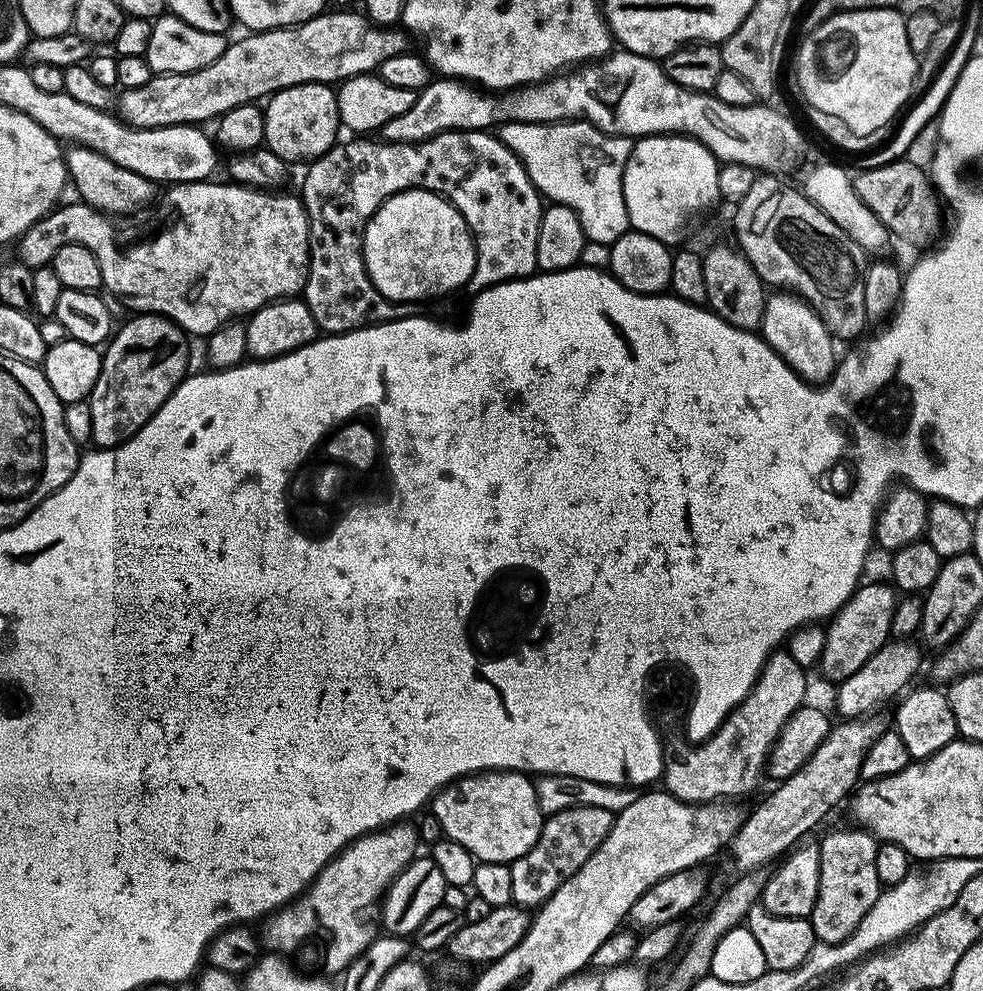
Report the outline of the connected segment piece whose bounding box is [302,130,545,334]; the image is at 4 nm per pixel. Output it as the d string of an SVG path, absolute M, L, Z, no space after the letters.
M477 130L475 132L443 132L437 136L431 136L429 140L421 140L415 144L390 144L379 142L374 138L352 138L349 144L337 142L324 156L311 161L307 165L308 173L304 176L304 192L302 199L304 208L308 211L308 281L304 284L302 299L307 304L310 314L314 314L314 322L317 329L324 334L339 334L341 332L353 332L359 328L367 328L369 324L384 324L387 320L400 320L400 303L390 301L376 289L371 278L367 274L363 256L363 238L367 224L370 222L376 211L392 195L399 192L410 191L412 188L420 188L430 192L437 192L447 199L460 212L464 220L467 231L472 231L472 240L476 243L474 247L473 274L469 278L466 288L469 293L475 294L493 288L495 284L504 284L507 280L523 280L526 276L531 276L537 271L536 255L538 254L538 230L540 229L540 219L545 210L542 203L540 191L532 184L532 179L528 177L528 171L524 168L524 163L512 153L502 141L499 135L493 134L488 130Z

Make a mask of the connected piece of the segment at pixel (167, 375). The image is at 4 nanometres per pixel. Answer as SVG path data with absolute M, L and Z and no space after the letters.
M136 314L131 318L133 320L126 321L121 328L119 325L107 341L98 382L87 399L91 443L96 448L116 448L123 440L138 434L189 371L188 344L180 327L155 314Z

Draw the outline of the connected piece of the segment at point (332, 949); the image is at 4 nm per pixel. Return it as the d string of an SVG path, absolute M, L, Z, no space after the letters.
M397 822L355 840L316 875L294 906L277 911L271 917L272 929L268 932L269 938L280 947L277 949L284 954L291 953L291 948L298 947L321 928L328 939L324 964L336 974L343 973L355 956L365 952L378 936L378 928L376 932L375 926L368 924L367 908L383 897L396 875L417 855L416 832L406 825Z

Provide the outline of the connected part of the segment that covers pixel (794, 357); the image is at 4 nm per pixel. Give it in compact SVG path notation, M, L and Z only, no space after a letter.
M776 290L764 301L764 317L759 326L764 340L787 364L809 382L824 382L836 371L837 345L822 318L807 300L792 290Z

